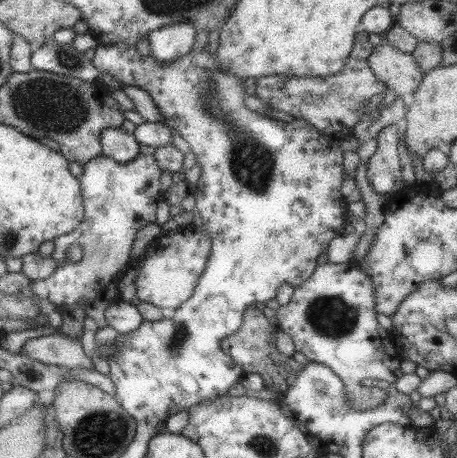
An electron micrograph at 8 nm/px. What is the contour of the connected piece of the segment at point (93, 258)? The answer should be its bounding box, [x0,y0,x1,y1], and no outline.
[28,152,162,328]

